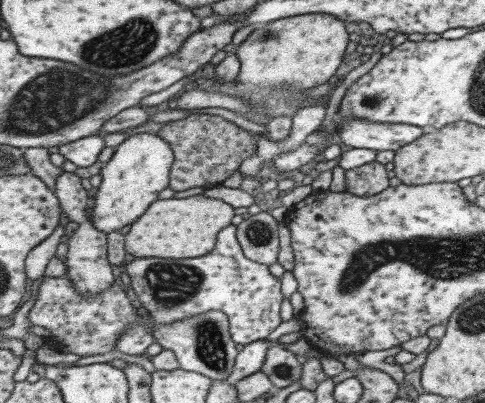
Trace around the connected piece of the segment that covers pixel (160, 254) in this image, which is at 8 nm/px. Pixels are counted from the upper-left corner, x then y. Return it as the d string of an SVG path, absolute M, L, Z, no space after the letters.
M197 194L186 198L153 201L123 237L123 249L133 258L181 259L202 257L216 243L220 229L230 225L234 209L219 199Z

